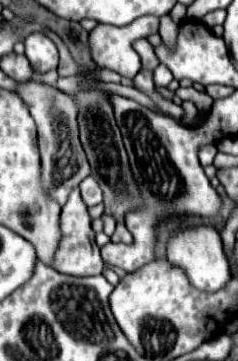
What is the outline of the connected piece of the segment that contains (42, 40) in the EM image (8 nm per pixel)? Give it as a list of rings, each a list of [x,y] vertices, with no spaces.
[[[30,33],[24,39],[24,45],[28,47],[26,57],[36,73],[46,73],[58,67],[58,49],[54,41],[44,33]]]

